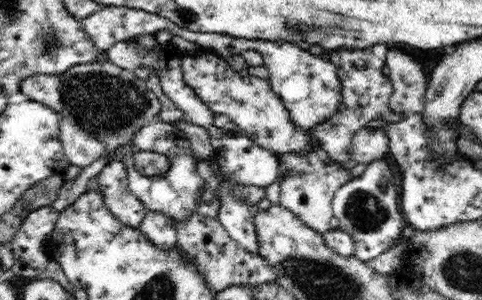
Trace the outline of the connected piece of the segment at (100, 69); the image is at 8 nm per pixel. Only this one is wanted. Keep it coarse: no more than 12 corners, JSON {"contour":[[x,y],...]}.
{"contour":[[100,58],[21,92],[109,156],[158,120],[143,79]]}

